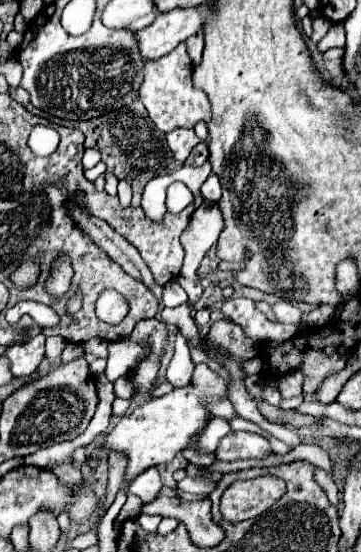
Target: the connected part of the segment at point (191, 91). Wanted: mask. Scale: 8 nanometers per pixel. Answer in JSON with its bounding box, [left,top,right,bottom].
[140,43,210,133]

